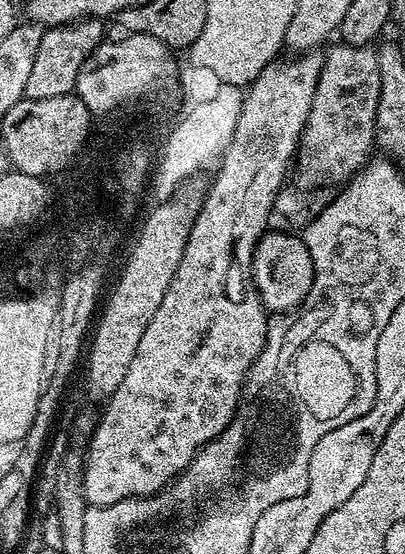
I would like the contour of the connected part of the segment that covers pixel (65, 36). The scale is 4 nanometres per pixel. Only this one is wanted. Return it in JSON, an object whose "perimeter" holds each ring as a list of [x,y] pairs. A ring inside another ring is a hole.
{"perimeter":[[[83,17],[80,21],[71,21],[69,25],[54,25],[45,28],[42,43],[38,43],[38,52],[34,55],[34,63],[26,79],[24,96],[30,99],[54,99],[58,95],[72,93],[76,88],[78,71],[82,71],[82,63],[86,63],[86,59],[96,50],[96,46],[105,40],[105,37],[106,25],[99,17]]]}

